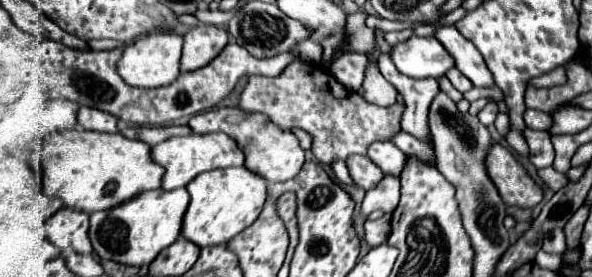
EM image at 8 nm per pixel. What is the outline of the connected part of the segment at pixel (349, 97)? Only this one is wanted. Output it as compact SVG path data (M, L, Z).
M294 60L284 68L280 76L250 76L242 92L242 110L262 112L270 116L280 128L302 128L314 136L312 152L322 164L332 164L336 160L346 162L348 156L366 156L368 144L386 142L400 132L400 116L404 104L392 104L388 108L368 104L360 94L346 90L330 70L314 64L304 64L304 60Z

